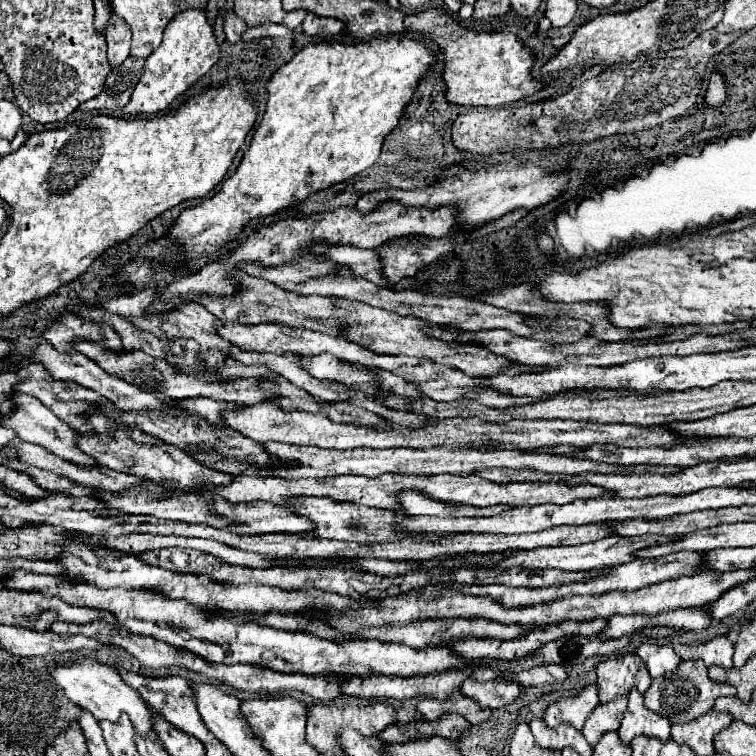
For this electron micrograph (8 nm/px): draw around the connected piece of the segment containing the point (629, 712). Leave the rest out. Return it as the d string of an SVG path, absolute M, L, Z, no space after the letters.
M632 690L628 694L628 708L624 712L624 720L618 730L618 736L624 744L630 744L632 738L636 736L652 736L662 742L672 738L668 718L646 710L642 702L642 694L638 690Z

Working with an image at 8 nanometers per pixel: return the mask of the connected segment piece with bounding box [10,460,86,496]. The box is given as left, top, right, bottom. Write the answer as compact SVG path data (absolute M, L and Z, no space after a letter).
M18 460L16 462L10 462L10 466L14 466L16 470L24 470L24 472L28 472L30 476L34 476L36 478L36 482L42 486L46 486L46 488L50 488L50 490L68 490L70 494L74 494L74 496L86 496L86 490L82 490L80 486L76 486L74 482L70 482L70 480L64 480L62 476L58 476L58 474L52 474L52 472L46 472L46 470L38 470L38 468L32 468L32 466L24 466L24 464L20 464Z

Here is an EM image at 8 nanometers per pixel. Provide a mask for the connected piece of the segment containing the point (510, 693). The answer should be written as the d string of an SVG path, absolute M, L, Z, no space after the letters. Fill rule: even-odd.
M468 678L462 684L462 694L474 698L480 708L502 708L510 702L514 702L520 694L522 694L522 686L516 682L508 682L508 680L490 680L490 682L476 682L474 678Z

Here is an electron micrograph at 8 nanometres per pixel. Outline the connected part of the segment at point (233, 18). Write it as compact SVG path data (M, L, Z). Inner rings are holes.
M230 12L230 14L226 16L226 20L224 20L224 32L226 32L228 42L230 42L230 44L240 42L244 30L246 30L246 24L244 24L234 12Z

